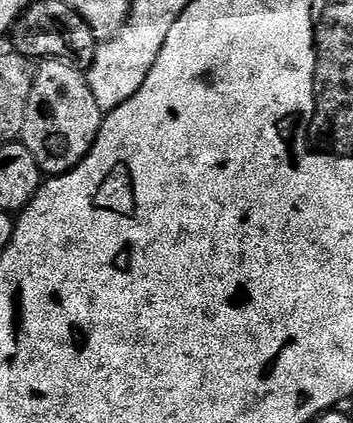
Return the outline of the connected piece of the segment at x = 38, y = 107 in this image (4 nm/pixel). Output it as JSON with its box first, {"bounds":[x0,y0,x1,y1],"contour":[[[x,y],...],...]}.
{"bounds":[21,59,105,177],"contour":[[[45,59],[36,66],[33,93],[29,95],[29,109],[25,109],[25,125],[21,141],[33,153],[33,161],[42,169],[44,176],[54,177],[71,171],[84,157],[91,152],[99,136],[105,112],[97,105],[97,97],[93,97],[93,89],[89,89],[89,81],[84,68],[74,67],[66,59]]]}

